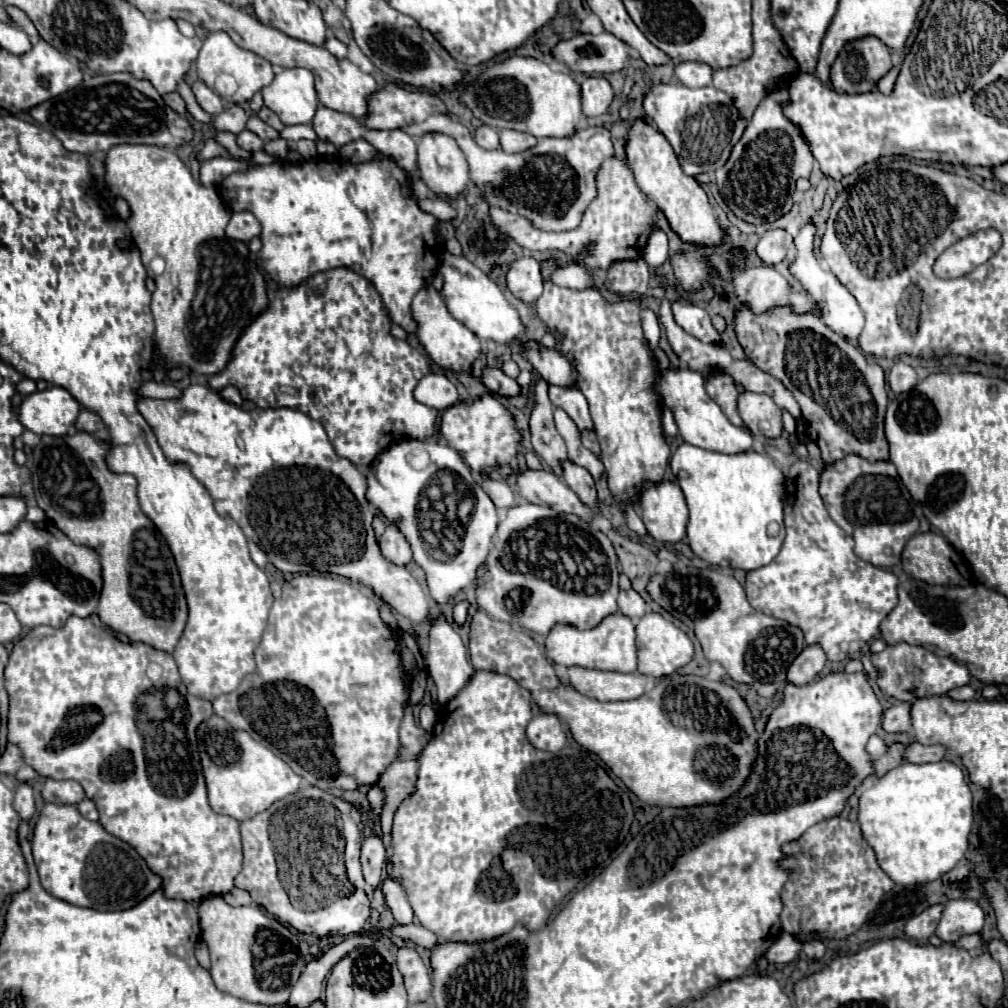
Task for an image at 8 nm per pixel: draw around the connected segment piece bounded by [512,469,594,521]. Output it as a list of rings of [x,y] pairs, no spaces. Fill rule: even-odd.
[[[546,469],[518,471],[514,477],[514,491],[528,503],[552,507],[558,513],[574,513],[584,521],[594,517],[592,509],[584,505],[578,495],[554,473]]]

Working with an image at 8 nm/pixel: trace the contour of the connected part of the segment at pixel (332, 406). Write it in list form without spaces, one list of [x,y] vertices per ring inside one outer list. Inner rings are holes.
[[[346,267],[316,273],[298,287],[274,293],[268,307],[240,333],[224,371],[210,375],[208,385],[214,391],[234,385],[244,399],[258,407],[296,407],[296,411],[324,425],[338,455],[366,469],[392,443],[400,439],[426,439],[438,429],[438,411],[414,399],[418,381],[430,373],[430,360],[408,341],[396,339],[390,327],[390,315],[376,287],[362,275]],[[282,387],[292,387],[296,393],[284,393]]]

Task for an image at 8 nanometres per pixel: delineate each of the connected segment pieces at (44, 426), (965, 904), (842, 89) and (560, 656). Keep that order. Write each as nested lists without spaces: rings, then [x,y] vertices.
[[[48,387],[22,399],[18,419],[38,435],[66,435],[80,413],[80,405],[62,387]]]
[[[958,899],[948,901],[944,905],[940,923],[936,927],[936,935],[942,941],[956,941],[962,935],[978,933],[984,925],[984,913],[976,901],[970,899]]]
[[[876,37],[850,41],[832,65],[830,81],[838,93],[868,93],[890,71],[890,51]]]
[[[608,615],[608,619],[600,621],[600,627],[592,627],[588,631],[580,631],[572,627],[572,623],[556,623],[552,631],[546,635],[546,653],[556,665],[564,667],[586,667],[586,669],[604,669],[604,671],[620,671],[634,673],[636,671],[636,643],[634,643],[634,623],[622,615]]]

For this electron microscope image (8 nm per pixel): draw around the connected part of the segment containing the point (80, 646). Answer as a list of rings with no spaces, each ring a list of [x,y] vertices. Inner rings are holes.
[[[96,613],[88,617],[76,617],[72,615],[68,623],[60,629],[56,627],[34,627],[24,637],[14,641],[14,649],[10,653],[10,661],[4,671],[6,691],[10,697],[10,711],[8,711],[8,743],[14,743],[20,747],[24,755],[24,763],[28,763],[40,777],[50,779],[72,779],[78,781],[86,793],[88,799],[92,799],[100,813],[102,827],[116,835],[118,839],[124,839],[132,849],[138,851],[138,855],[148,863],[152,873],[160,875],[162,879],[162,891],[168,899],[184,899],[200,903],[208,895],[224,895],[234,887],[234,877],[242,869],[242,845],[240,845],[240,823],[228,815],[218,815],[210,809],[206,799],[206,785],[200,771],[200,757],[198,757],[198,743],[196,743],[196,727],[212,715],[212,703],[206,699],[198,699],[188,693],[184,687],[178,667],[174,663],[174,657],[156,651],[144,643],[128,643],[116,637],[100,619]],[[150,667],[158,667],[160,675],[150,675]]]

